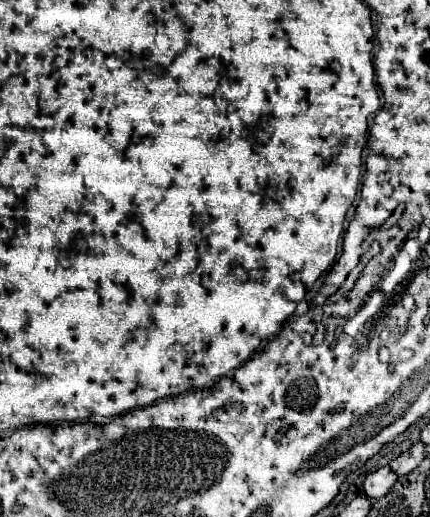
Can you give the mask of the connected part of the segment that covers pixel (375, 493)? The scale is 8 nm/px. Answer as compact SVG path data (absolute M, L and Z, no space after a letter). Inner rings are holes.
M384 465L384 467L380 467L378 471L374 471L366 477L364 493L370 499L380 499L390 491L390 487L396 483L396 479L398 479L398 475L388 465Z

